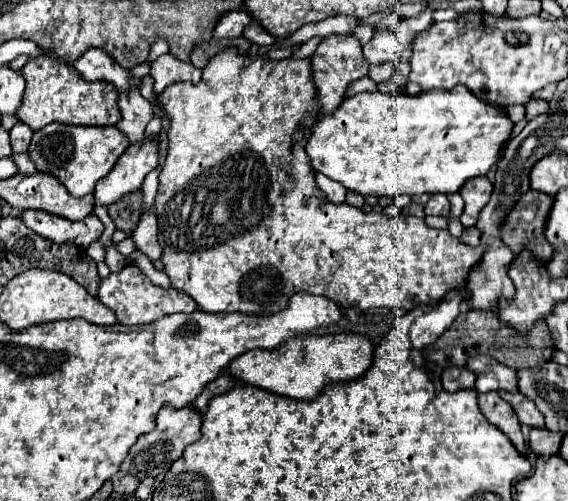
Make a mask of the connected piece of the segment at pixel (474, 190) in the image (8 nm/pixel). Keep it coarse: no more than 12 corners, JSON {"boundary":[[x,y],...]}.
{"boundary":[[473,177],[459,189],[465,211],[463,227],[473,227],[489,203],[493,183]]}

